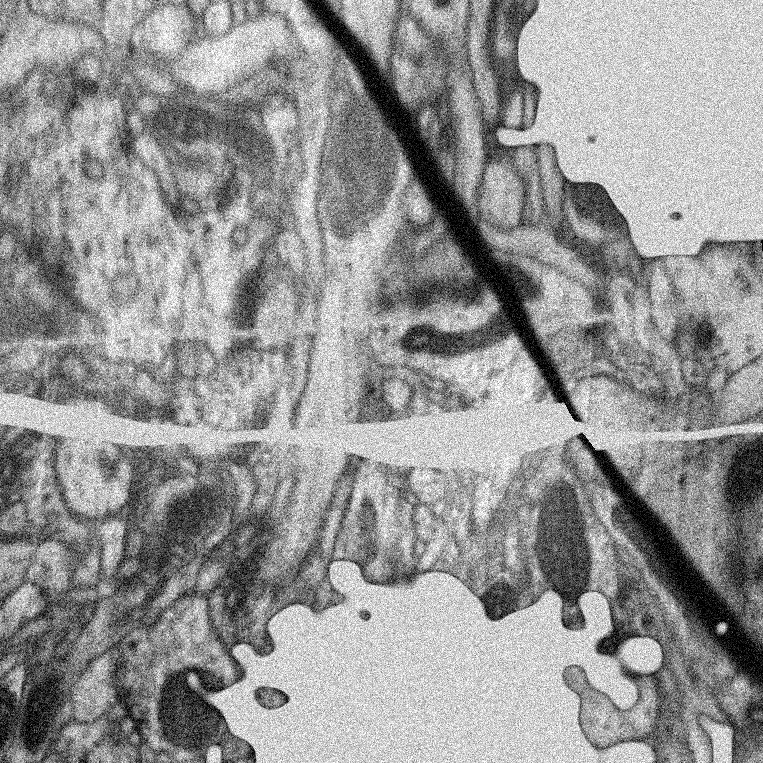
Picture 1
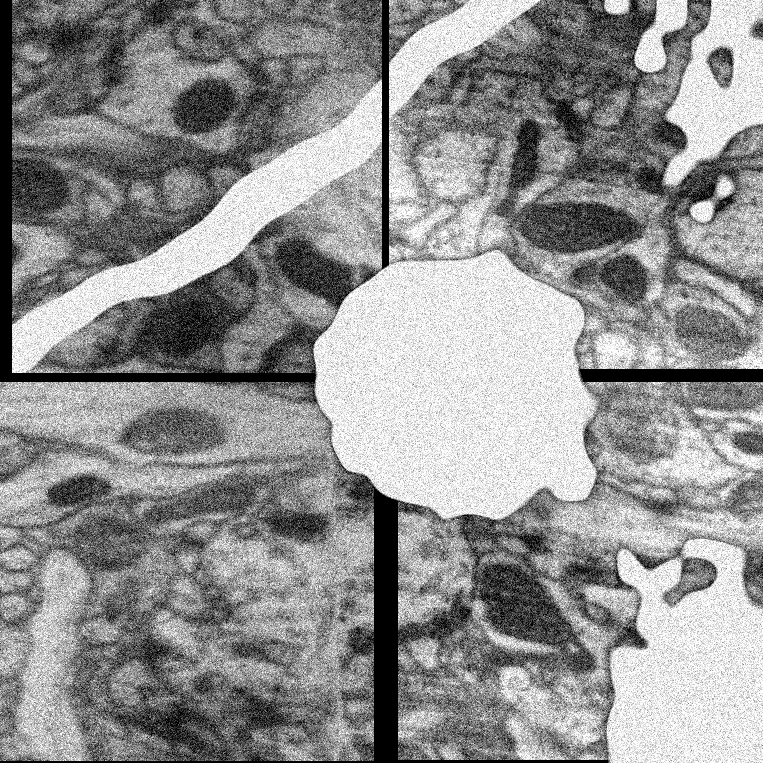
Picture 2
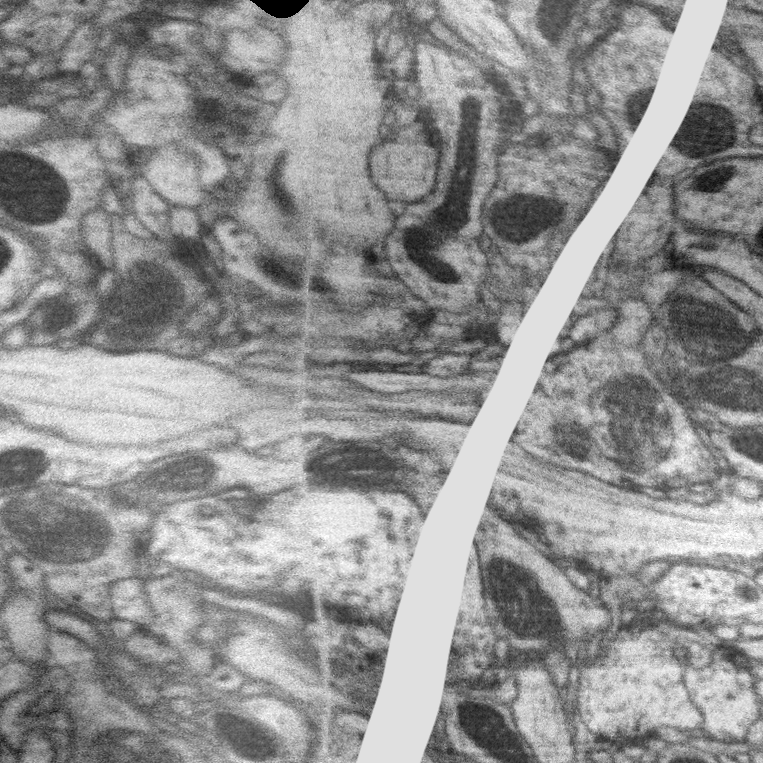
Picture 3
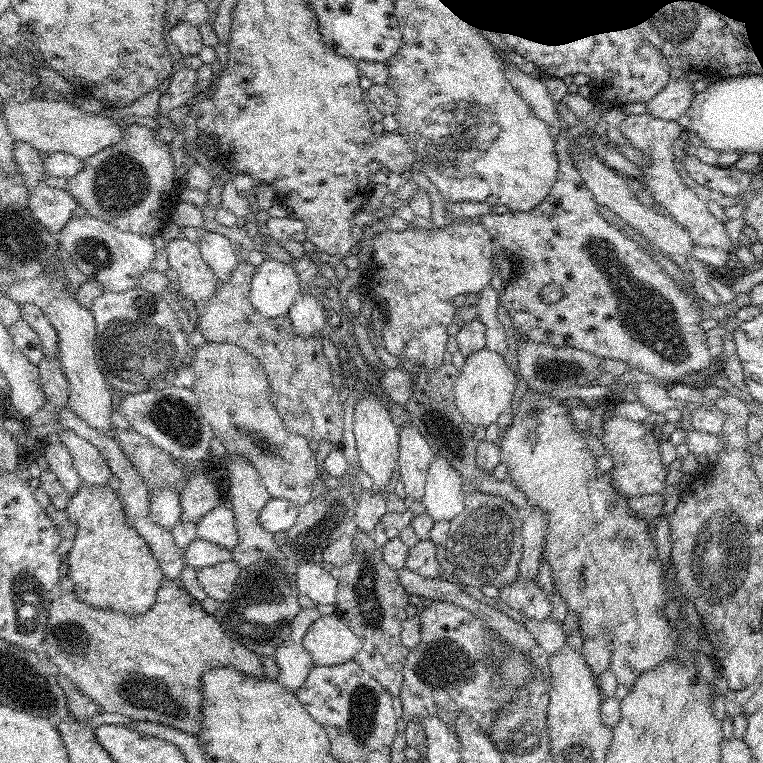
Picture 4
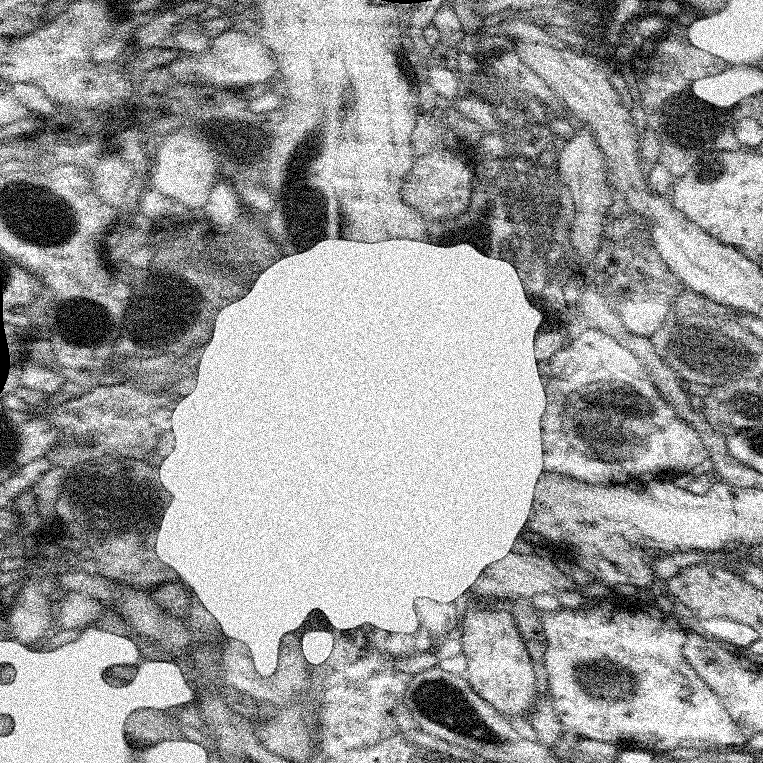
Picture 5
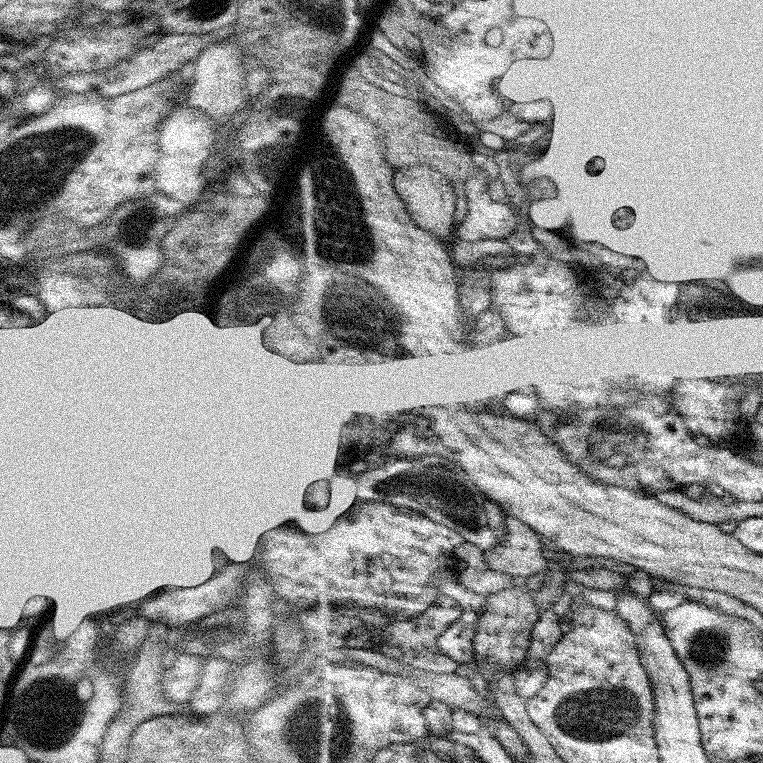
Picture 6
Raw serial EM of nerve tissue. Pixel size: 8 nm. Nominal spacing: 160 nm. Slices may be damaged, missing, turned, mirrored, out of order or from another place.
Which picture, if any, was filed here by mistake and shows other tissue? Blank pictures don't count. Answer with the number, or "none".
4

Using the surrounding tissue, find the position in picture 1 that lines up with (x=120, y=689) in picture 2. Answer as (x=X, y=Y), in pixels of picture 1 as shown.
(x=81, y=128)

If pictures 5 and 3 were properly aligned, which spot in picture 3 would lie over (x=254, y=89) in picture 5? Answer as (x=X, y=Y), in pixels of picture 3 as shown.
(x=247, y=79)

